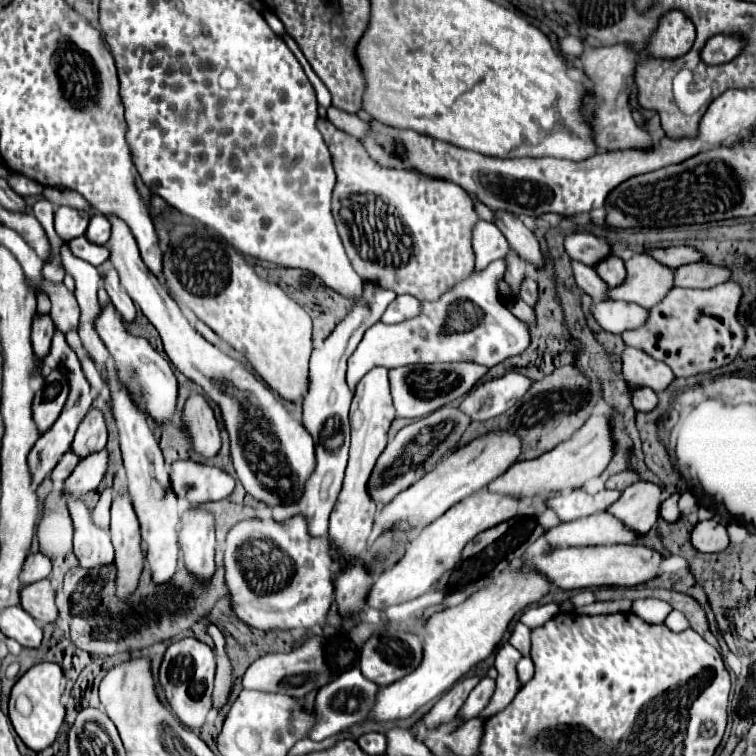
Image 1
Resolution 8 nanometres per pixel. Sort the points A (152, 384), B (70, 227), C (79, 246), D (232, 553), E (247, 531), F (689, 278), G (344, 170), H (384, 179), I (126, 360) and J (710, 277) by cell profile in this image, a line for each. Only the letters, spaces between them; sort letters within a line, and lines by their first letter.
A I
B
C
D E
F J
G H

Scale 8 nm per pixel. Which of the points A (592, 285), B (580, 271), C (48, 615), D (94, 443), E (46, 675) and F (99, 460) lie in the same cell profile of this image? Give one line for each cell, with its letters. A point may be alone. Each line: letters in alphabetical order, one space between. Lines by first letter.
A B
C
D
E
F

